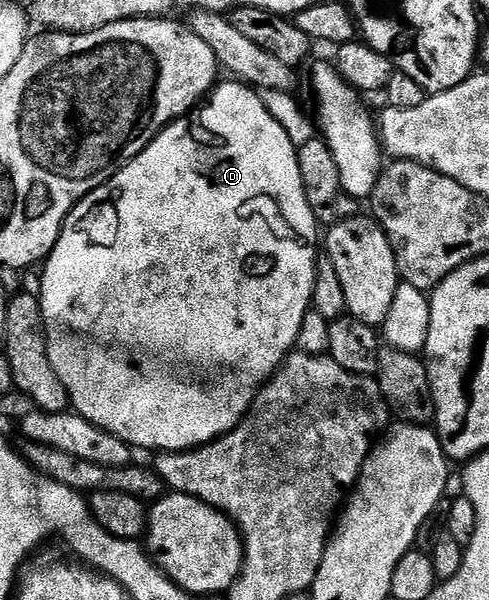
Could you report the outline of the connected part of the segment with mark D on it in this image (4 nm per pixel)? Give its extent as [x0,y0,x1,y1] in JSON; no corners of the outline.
[41,82,319,454]

